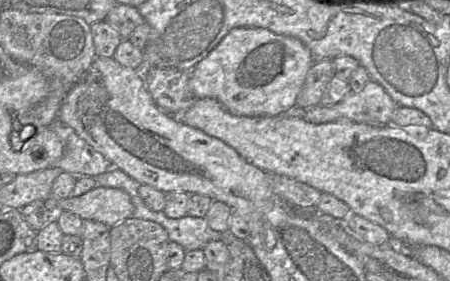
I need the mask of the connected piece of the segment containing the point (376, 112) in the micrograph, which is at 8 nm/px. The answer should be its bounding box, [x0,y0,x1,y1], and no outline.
[303,79,399,126]

